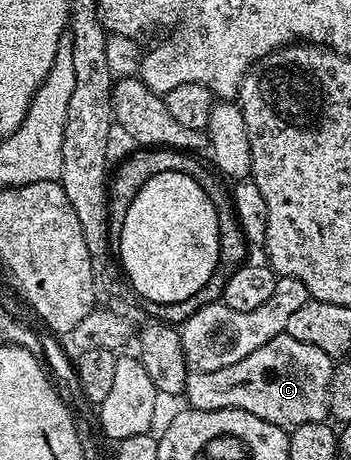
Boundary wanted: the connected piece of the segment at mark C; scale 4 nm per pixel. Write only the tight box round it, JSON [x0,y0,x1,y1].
[183,334,334,430]

